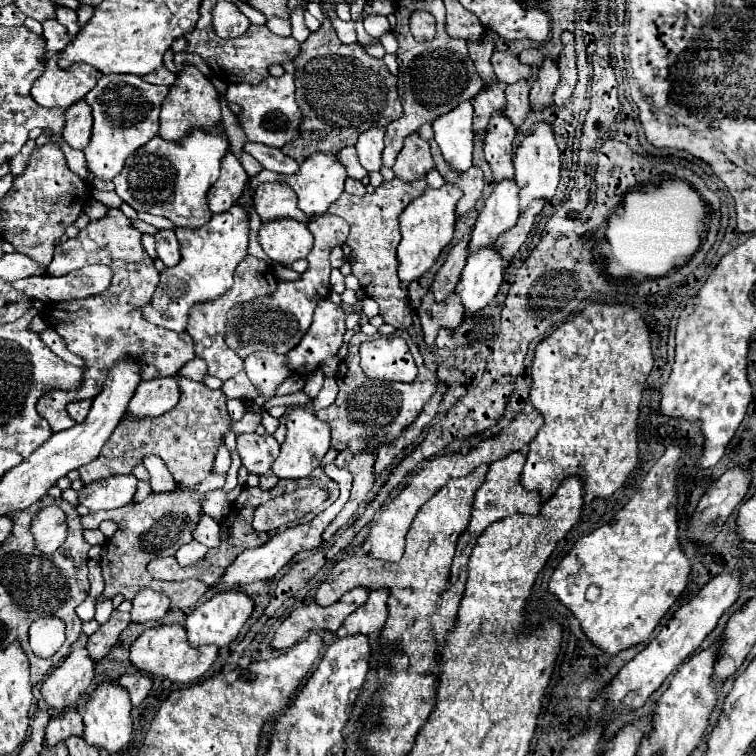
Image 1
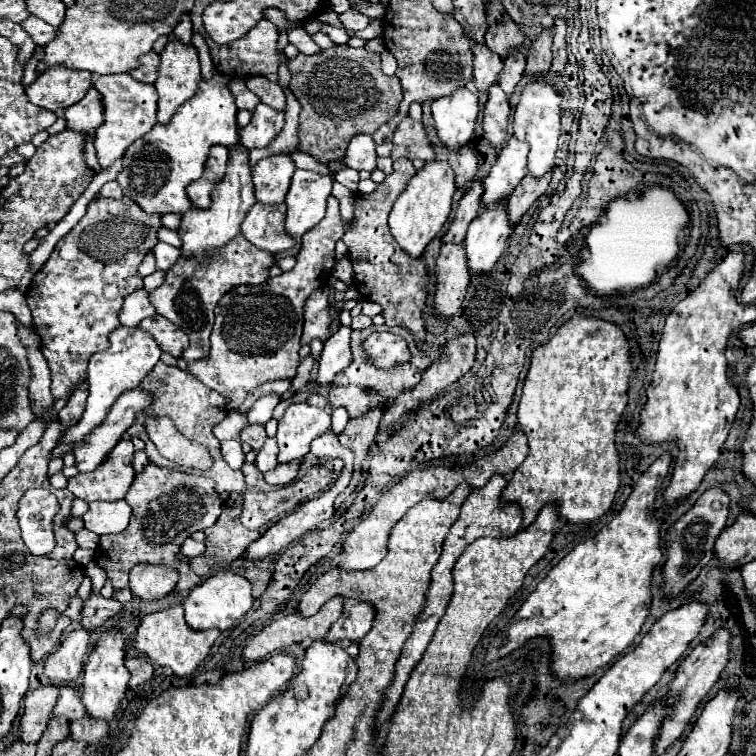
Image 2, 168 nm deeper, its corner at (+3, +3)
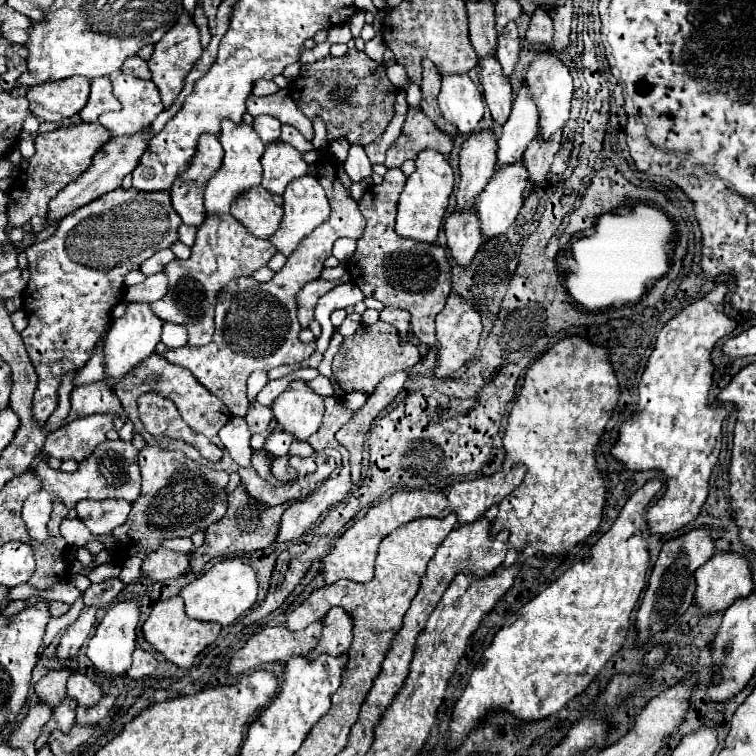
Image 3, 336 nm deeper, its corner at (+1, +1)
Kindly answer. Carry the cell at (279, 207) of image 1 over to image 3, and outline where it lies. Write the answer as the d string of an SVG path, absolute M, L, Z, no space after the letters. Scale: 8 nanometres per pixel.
M278 141L266 145L266 151L262 155L262 169L262 185L272 193L282 195L292 179L306 175L308 165L292 145Z

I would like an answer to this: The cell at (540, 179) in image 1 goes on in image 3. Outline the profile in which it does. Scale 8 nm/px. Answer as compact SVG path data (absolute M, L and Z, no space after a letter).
M542 49L542 51L538 51L534 55L534 59L532 59L530 67L528 67L528 73L526 73L526 81L530 85L530 91L534 95L538 111L540 111L540 133L542 133L544 139L548 139L554 131L558 131L560 127L564 127L564 123L568 121L570 99L572 99L572 93L574 93L570 69L552 51Z

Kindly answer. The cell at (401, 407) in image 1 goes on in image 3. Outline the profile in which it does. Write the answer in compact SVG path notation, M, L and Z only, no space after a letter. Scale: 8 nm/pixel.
M378 321L374 325L360 325L354 335L344 337L344 341L334 357L332 371L344 391L372 393L384 375L394 373L394 371L412 369L418 361L420 361L420 353L416 349L416 345L400 343L398 331L392 325Z

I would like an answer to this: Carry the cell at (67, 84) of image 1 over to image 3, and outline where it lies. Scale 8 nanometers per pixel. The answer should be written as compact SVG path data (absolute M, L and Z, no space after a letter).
M68 77L56 83L42 83L28 89L30 111L38 119L56 121L68 119L86 105L90 93L90 81L86 77Z

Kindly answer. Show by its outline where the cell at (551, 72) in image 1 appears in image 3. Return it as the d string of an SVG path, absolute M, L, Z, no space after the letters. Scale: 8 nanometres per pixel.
M534 11L528 31L526 31L526 39L530 43L542 45L542 47L552 47L552 19L546 11Z

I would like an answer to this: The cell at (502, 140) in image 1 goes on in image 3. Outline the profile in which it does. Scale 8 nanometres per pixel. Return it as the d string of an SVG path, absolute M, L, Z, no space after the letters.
M488 55L488 59L478 59L478 81L482 85L492 119L498 125L504 125L512 111L514 93L508 77L502 73L502 67L494 55Z

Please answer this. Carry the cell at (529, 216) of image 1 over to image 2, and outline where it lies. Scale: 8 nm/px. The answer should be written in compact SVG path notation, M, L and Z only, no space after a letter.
M526 175L522 179L522 183L514 189L514 193L508 199L508 217L512 225L518 225L524 217L524 213L530 209L530 205L546 193L550 183L550 175L544 175L540 179L534 179L530 175Z

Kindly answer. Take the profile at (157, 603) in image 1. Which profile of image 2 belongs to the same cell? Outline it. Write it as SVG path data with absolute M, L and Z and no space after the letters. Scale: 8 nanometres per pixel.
M136 565L130 571L130 591L140 601L164 599L176 585L178 573L174 569Z

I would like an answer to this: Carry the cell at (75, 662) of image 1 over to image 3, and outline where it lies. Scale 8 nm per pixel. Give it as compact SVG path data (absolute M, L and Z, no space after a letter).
M84 607L80 611L80 617L64 631L58 651L56 651L62 661L68 661L70 657L74 657L78 653L78 649L82 647L82 643L88 639L90 631L96 623L96 611L98 611L98 607Z

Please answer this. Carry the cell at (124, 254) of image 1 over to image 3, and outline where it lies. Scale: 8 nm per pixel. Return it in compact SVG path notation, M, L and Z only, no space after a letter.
M118 187L64 217L58 223L54 235L26 249L30 281L22 293L22 309L28 315L28 327L20 333L20 337L38 373L38 385L32 403L32 417L38 425L44 425L54 413L54 405L58 405L56 391L62 373L84 367L86 361L92 357L92 349L98 337L110 323L110 309L116 305L112 301L120 301L124 297L124 275L132 269L138 269L140 263L148 259L148 255L154 255L160 249L168 249L174 241L178 241L180 225L182 219L176 215L168 191L146 193L136 191L134 187Z

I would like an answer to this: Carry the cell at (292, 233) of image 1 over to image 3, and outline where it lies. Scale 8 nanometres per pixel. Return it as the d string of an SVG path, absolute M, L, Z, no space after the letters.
M262 185L252 187L252 191L244 191L236 203L232 203L230 213L254 235L260 239L268 239L282 221L282 197L272 195Z

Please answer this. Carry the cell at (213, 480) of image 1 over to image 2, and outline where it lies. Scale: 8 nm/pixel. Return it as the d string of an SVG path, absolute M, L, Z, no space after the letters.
M224 441L222 443L222 459L232 467L232 469L240 469L244 465L244 453L240 447L240 441Z

